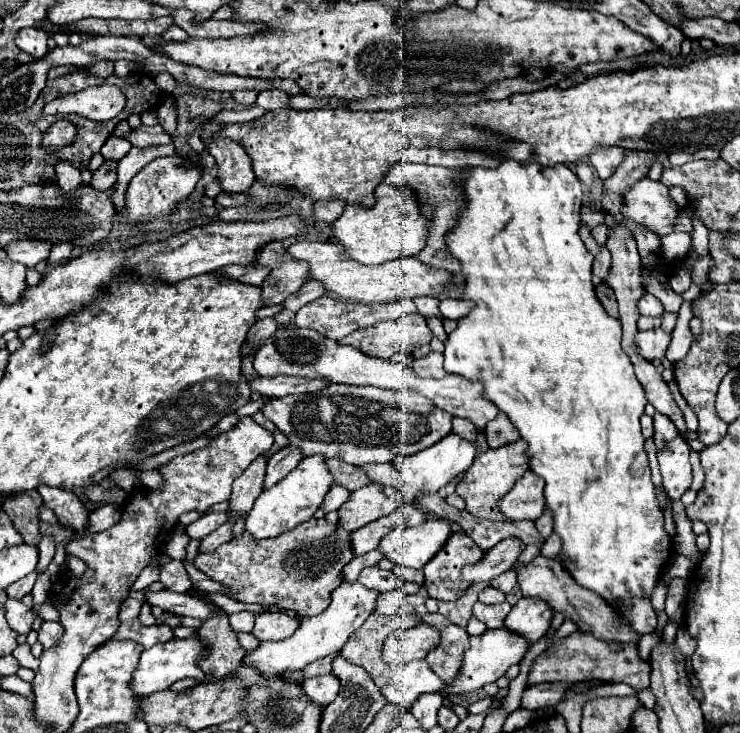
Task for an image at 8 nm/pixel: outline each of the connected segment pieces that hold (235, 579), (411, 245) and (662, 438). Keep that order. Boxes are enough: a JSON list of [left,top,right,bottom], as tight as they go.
[[194,518,354,618],[332,184,430,264],[654,412,678,448]]

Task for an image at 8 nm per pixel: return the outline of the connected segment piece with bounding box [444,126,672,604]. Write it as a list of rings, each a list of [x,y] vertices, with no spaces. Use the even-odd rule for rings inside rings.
[[[472,126],[460,128],[458,132],[452,132],[446,140],[444,146],[454,146],[454,144],[474,144],[474,146],[484,146],[484,148],[500,148],[492,150],[498,154],[504,154],[510,160],[504,160],[498,168],[464,168],[462,172],[466,174],[466,180],[460,182],[460,190],[466,198],[466,208],[460,212],[458,226],[452,228],[446,236],[448,248],[454,254],[454,258],[462,266],[462,274],[466,276],[464,284],[464,296],[468,300],[474,300],[476,306],[472,312],[458,320],[458,328],[448,336],[446,350],[444,350],[444,370],[450,374],[460,374],[468,380],[480,380],[484,384],[484,396],[488,396],[502,412],[508,414],[508,418],[516,424],[520,430],[522,438],[528,442],[528,456],[530,456],[530,470],[536,472],[546,480],[544,496],[546,496],[546,506],[554,514],[554,532],[562,538],[562,552],[566,566],[572,574],[572,578],[578,584],[584,584],[588,590],[596,592],[604,600],[614,600],[622,598],[626,604],[630,604],[632,596],[642,596],[654,590],[658,584],[664,560],[670,558],[670,540],[668,534],[664,532],[664,516],[658,508],[656,494],[654,494],[654,484],[650,480],[650,466],[648,466],[648,456],[644,452],[644,436],[640,432],[640,416],[644,414],[646,406],[646,394],[638,378],[634,376],[634,368],[626,352],[620,348],[620,322],[616,318],[610,318],[600,304],[594,286],[592,286],[592,254],[586,250],[584,242],[578,236],[578,226],[580,226],[580,208],[582,208],[582,182],[574,176],[574,172],[564,166],[556,164],[552,168],[528,164],[522,166],[524,158],[528,158],[530,150],[524,146],[524,142],[504,142],[492,132],[476,130]]]

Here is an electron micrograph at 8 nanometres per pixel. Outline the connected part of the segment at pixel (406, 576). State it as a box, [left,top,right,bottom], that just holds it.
[394,566,424,584]

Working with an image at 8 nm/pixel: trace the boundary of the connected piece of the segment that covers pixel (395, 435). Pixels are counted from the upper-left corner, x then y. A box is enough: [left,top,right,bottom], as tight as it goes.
[262,384,452,466]

